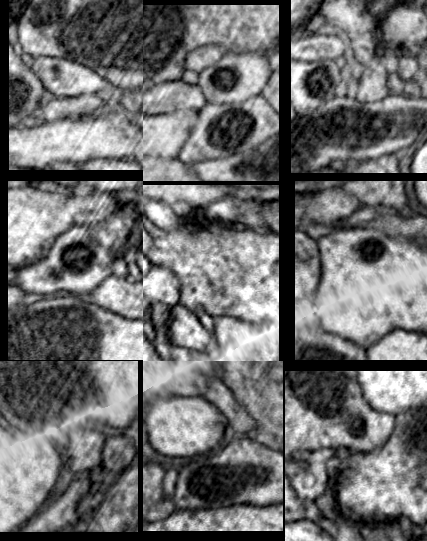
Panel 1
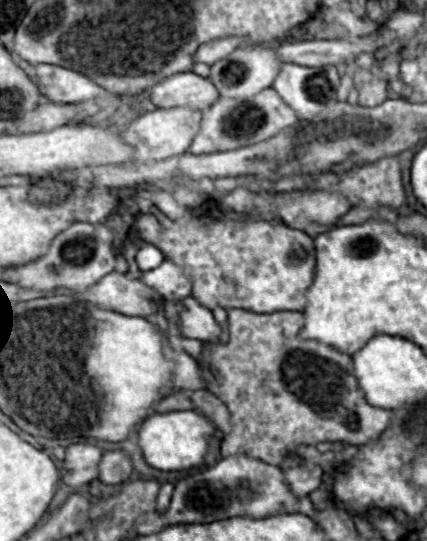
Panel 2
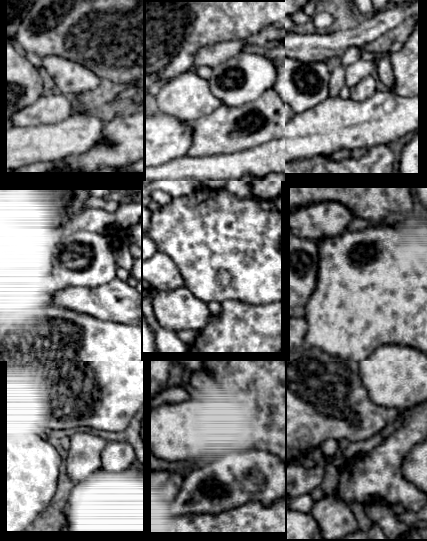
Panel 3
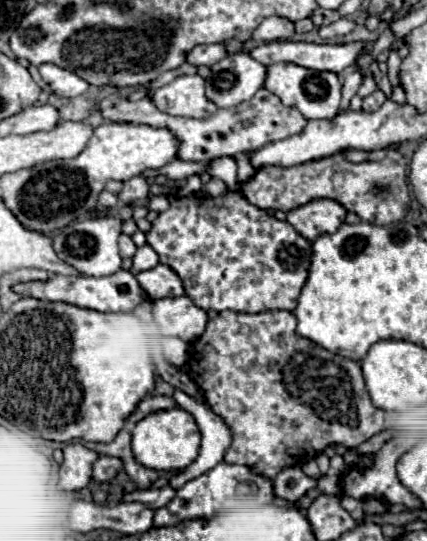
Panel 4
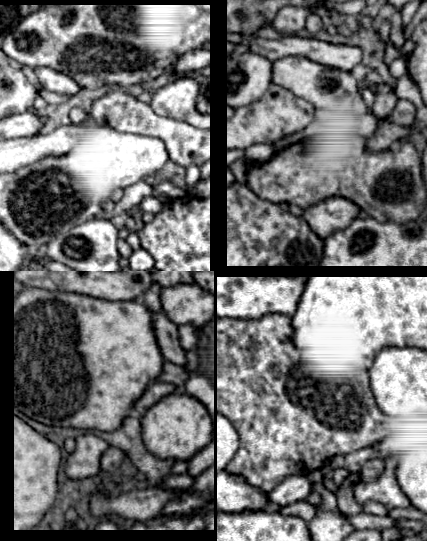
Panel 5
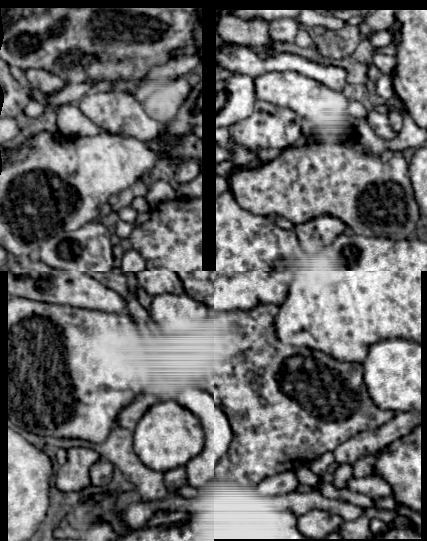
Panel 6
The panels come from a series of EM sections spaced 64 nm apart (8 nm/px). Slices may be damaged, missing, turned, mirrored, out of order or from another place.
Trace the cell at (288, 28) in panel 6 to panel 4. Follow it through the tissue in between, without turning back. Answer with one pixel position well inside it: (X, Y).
(273, 29)

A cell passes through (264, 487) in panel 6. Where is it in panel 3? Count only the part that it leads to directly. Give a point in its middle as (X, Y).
(298, 481)

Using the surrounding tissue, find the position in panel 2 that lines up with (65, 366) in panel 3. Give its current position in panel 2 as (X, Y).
(59, 377)

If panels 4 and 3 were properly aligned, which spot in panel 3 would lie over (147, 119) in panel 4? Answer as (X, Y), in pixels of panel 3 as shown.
(150, 121)

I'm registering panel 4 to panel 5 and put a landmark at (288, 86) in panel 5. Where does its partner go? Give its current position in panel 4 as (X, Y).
(275, 91)

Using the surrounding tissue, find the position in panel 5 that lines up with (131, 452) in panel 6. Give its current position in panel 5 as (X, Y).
(136, 440)

